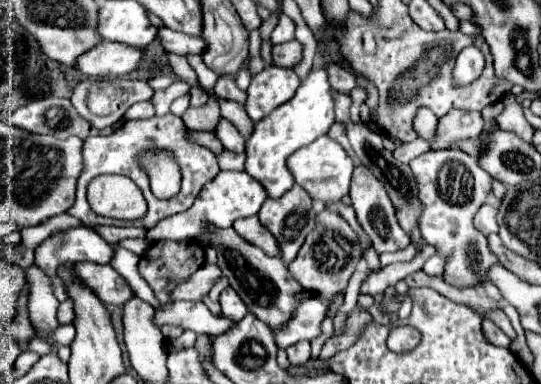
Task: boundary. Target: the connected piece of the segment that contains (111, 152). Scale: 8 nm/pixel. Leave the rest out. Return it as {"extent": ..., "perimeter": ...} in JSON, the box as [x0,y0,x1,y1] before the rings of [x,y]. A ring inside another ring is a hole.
{"extent":[66,114,220,228],"perimeter":[[[166,114],[164,118],[148,118],[148,120],[128,120],[120,130],[116,130],[112,136],[88,136],[88,140],[84,140],[84,146],[82,146],[82,156],[84,156],[84,170],[78,178],[78,192],[76,192],[76,202],[72,204],[72,208],[68,208],[66,214],[78,218],[82,224],[86,226],[98,226],[98,224],[116,224],[116,226],[138,226],[138,228],[154,228],[162,218],[168,218],[172,214],[178,214],[178,212],[184,212],[192,206],[192,200],[198,196],[200,188],[204,188],[206,182],[210,182],[220,170],[216,168],[216,160],[212,160],[212,152],[208,148],[202,148],[198,144],[194,144],[190,138],[188,138],[188,128],[186,124],[174,116],[174,114]],[[144,150],[168,150],[174,160],[178,162],[180,166],[180,172],[182,172],[182,190],[178,196],[170,198],[170,200],[160,200],[156,198],[152,192],[150,192],[150,182],[148,182],[148,176],[144,176],[144,170],[138,166],[138,156],[144,152]],[[98,174],[124,174],[132,180],[138,180],[138,186],[144,194],[144,198],[147,202],[148,209],[146,216],[138,218],[136,222],[122,222],[122,220],[112,220],[112,218],[102,218],[98,214],[92,212],[92,208],[88,206],[88,200],[86,200],[86,186],[88,182],[98,176]]]}

